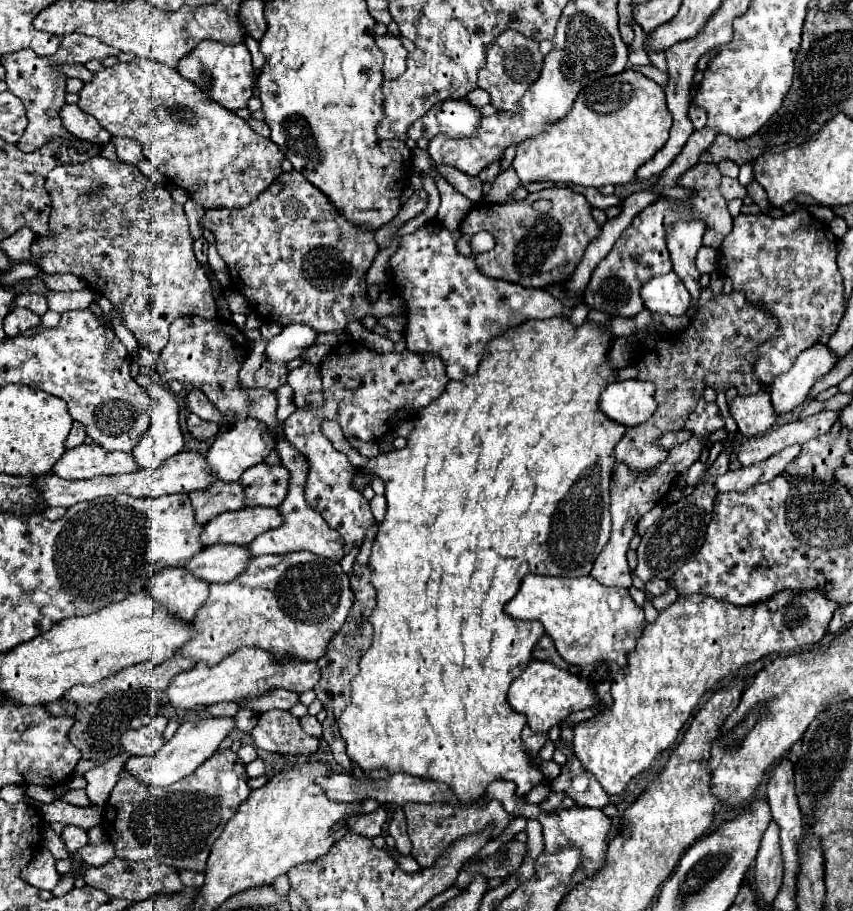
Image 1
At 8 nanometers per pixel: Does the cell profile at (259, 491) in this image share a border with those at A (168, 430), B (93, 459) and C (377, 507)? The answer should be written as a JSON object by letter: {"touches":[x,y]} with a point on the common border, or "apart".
{"A":"apart","B":"apart","C":"apart"}

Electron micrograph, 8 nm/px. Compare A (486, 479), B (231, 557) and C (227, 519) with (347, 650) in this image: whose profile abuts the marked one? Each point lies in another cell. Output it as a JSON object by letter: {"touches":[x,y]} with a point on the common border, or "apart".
{"A":{"touches":[358,666]},"B":"apart","C":"apart"}

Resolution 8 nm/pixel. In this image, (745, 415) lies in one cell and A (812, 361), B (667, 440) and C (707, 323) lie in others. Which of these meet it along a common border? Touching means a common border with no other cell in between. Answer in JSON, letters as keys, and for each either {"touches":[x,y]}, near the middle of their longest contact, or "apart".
{"A":{"touches":[772,405]},"B":"apart","C":{"touches":[750,393]}}

